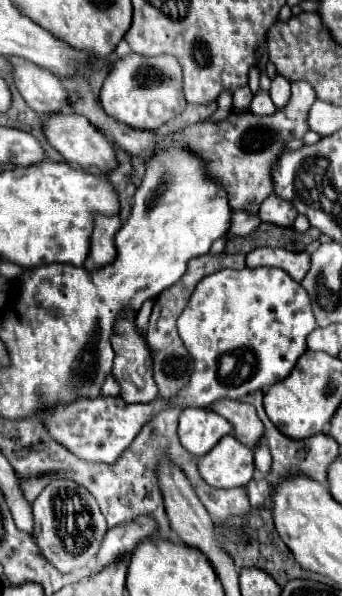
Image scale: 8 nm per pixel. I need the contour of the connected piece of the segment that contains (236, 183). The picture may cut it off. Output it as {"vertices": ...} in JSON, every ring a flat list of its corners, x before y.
{"vertices":[[292,82,292,96,284,108,278,108,270,116,258,116,254,112,232,112,228,118,212,122,200,120,194,126,186,126,174,138,186,140,188,146,208,160,208,174,228,190,228,200,234,210,250,210,258,214,264,198,272,194,272,168,276,168,280,156,286,152,286,144,296,138,304,138,310,130,308,112,316,102,314,88,304,82]]}

